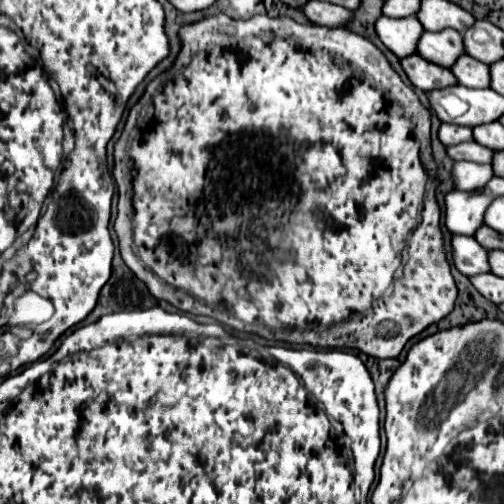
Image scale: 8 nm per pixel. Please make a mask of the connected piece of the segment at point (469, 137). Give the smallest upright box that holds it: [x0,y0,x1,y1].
[438,123,474,147]

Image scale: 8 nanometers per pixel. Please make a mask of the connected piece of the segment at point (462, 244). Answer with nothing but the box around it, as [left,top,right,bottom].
[452,235,490,277]

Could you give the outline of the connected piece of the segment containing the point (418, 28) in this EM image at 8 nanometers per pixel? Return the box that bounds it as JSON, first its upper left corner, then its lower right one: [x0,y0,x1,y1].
[376,17,424,57]

